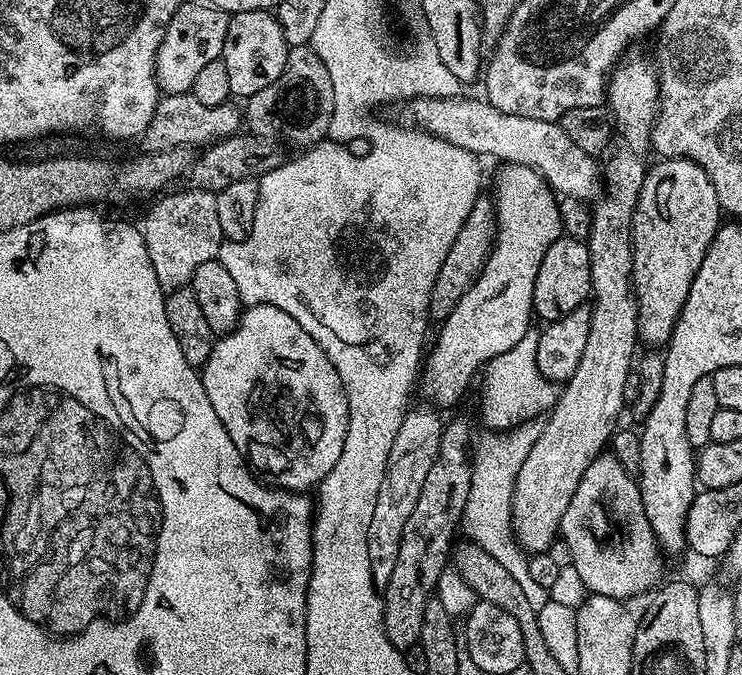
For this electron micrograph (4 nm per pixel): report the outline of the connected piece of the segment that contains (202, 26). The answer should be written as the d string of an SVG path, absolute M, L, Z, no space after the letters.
M203 2L196 4L181 3L180 9L170 18L162 46L158 46L156 55L156 82L161 93L191 92L194 78L209 62L221 59L224 54L226 30L229 13L206 6Z

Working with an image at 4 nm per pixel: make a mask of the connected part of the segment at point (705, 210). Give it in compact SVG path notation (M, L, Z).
M664 158L656 163L660 164L647 169L632 219L632 290L636 293L638 310L637 333L648 346L664 346L671 341L686 294L690 294L694 274L698 274L698 266L702 266L702 258L706 258L706 250L710 250L710 242L714 242L722 223L722 209L714 182L710 182L702 166L693 160L679 158Z

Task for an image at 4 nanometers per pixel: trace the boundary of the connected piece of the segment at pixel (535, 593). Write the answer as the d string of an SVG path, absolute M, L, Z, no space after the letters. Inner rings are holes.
M537 418L527 420L518 425L517 428L510 428L507 432L492 432L484 434L488 436L479 437L478 443L474 448L472 456L472 477L470 478L470 492L466 498L466 508L464 510L464 519L462 521L462 532L465 532L467 539L471 543L486 550L504 569L522 586L523 593L526 594L527 601L530 602L531 609L540 613L542 606L550 599L549 589L538 586L534 578L530 578L528 569L529 557L522 551L519 542L516 540L516 531L512 528L512 499L514 498L514 486L518 482L518 472L522 470L522 462L530 454L534 442L538 442L538 434L542 434L545 421Z

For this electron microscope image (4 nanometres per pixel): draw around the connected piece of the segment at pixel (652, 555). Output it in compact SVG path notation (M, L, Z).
M601 454L592 459L590 466L586 466L582 480L578 482L578 490L574 490L570 506L566 506L566 514L562 514L560 536L572 551L571 571L576 572L577 578L588 587L589 593L608 595L612 599L628 602L631 596L640 596L648 591L651 593L661 583L660 571L664 568L665 557L650 526L640 485L633 473L622 470L622 462L618 462L616 456Z

